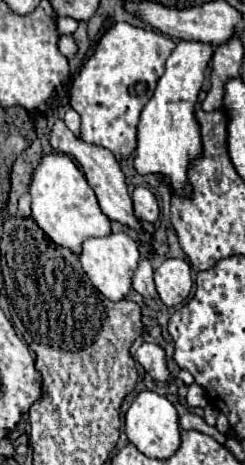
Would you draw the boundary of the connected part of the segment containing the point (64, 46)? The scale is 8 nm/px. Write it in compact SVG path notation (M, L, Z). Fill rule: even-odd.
M61 35L61 39L59 39L59 51L61 51L67 59L71 59L71 57L77 53L77 45L75 45L75 41L73 41L71 35Z

